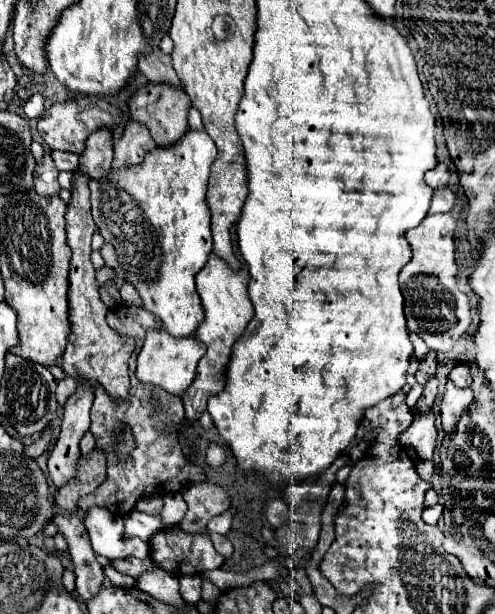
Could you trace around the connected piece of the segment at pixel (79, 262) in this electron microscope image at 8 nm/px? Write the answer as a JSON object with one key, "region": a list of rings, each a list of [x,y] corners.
{"region":[[[77,168],[73,172],[71,202],[67,204],[67,216],[65,216],[67,218],[67,244],[73,250],[73,256],[71,256],[71,266],[69,266],[69,292],[67,292],[71,332],[69,332],[69,344],[65,346],[65,352],[63,352],[63,370],[73,378],[83,376],[85,380],[91,382],[91,386],[101,384],[107,390],[107,394],[115,400],[127,400],[127,394],[129,394],[127,364],[135,350],[135,342],[129,336],[117,334],[105,322],[107,306],[99,298],[99,286],[95,282],[95,268],[89,258],[95,222],[91,218],[87,182],[89,182],[87,174],[81,172],[81,168]]]}

